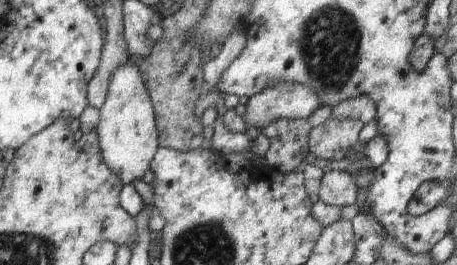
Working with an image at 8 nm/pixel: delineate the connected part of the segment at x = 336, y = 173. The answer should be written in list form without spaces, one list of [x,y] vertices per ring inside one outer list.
[[[333,169],[323,174],[319,188],[319,199],[327,205],[345,207],[357,201],[358,187],[355,177],[341,170]]]

